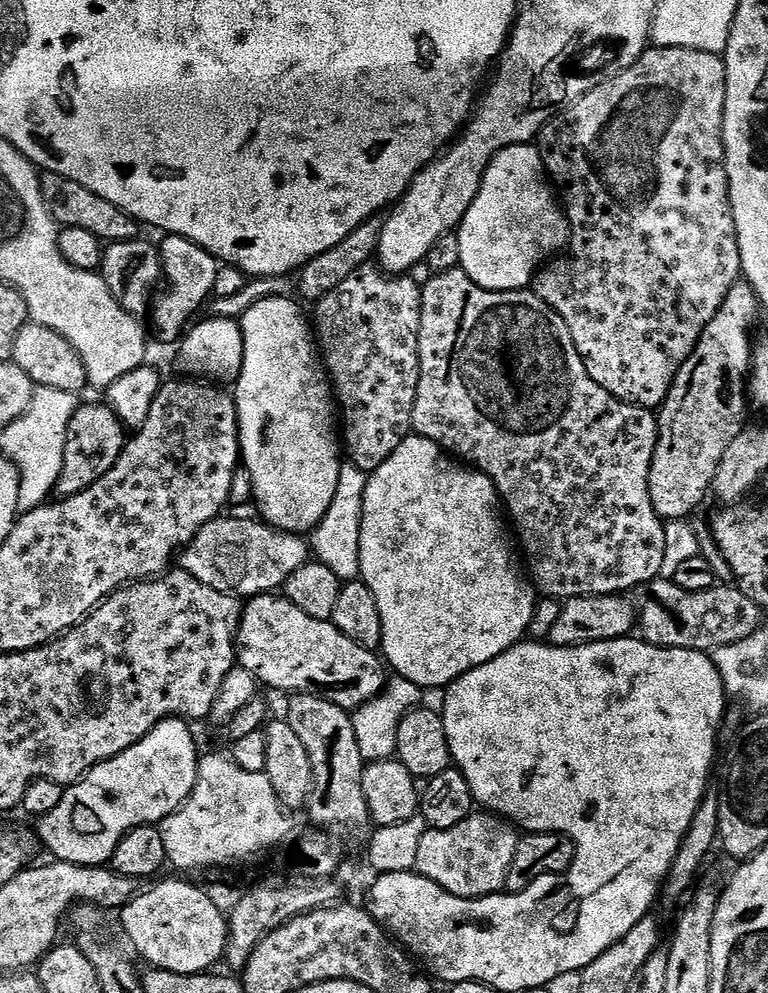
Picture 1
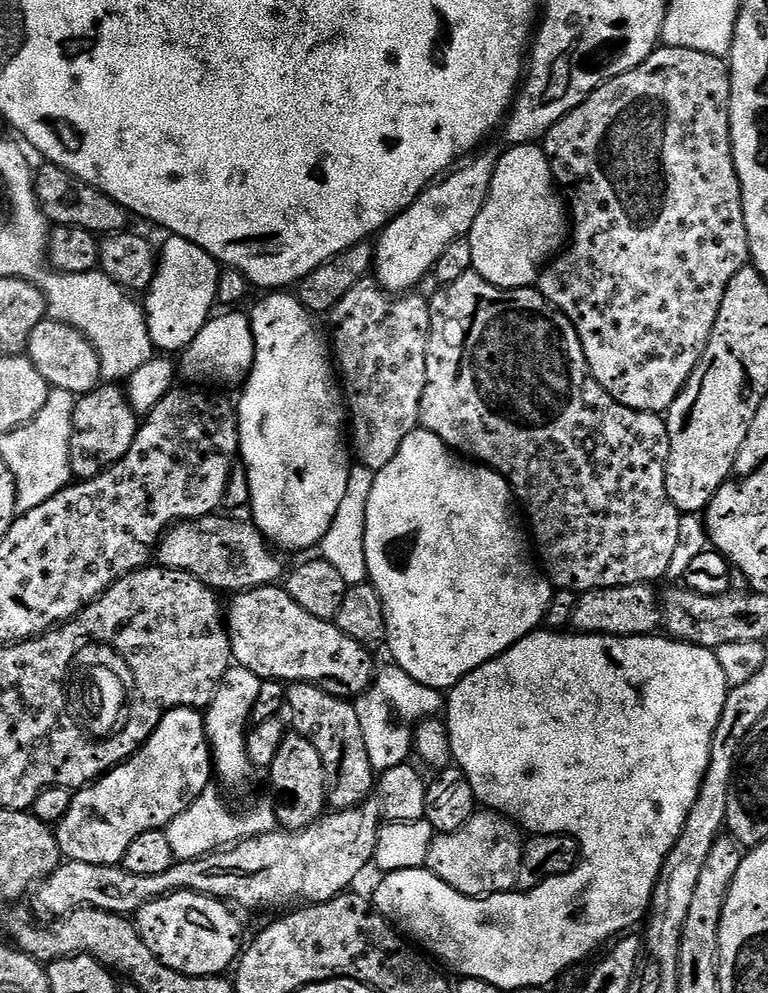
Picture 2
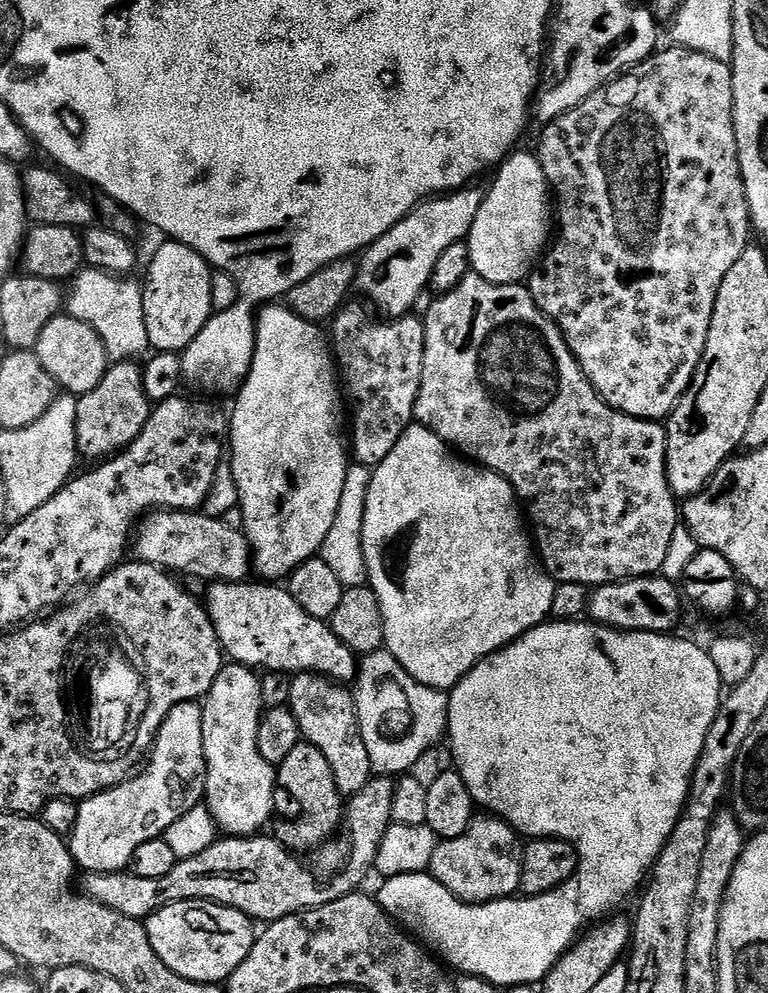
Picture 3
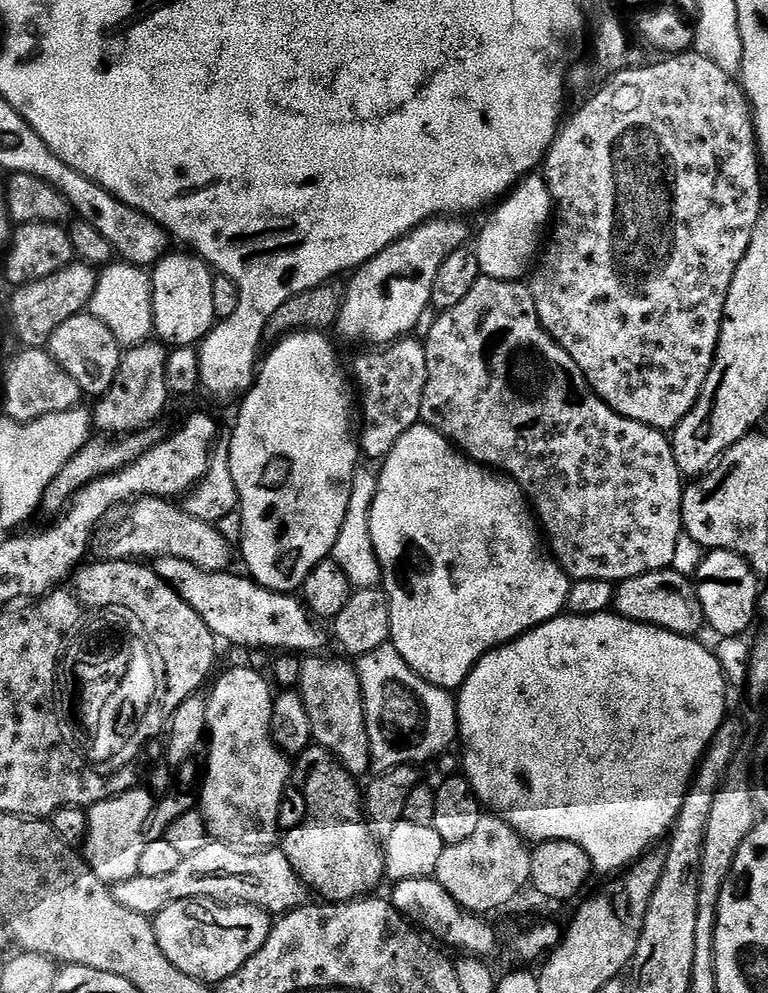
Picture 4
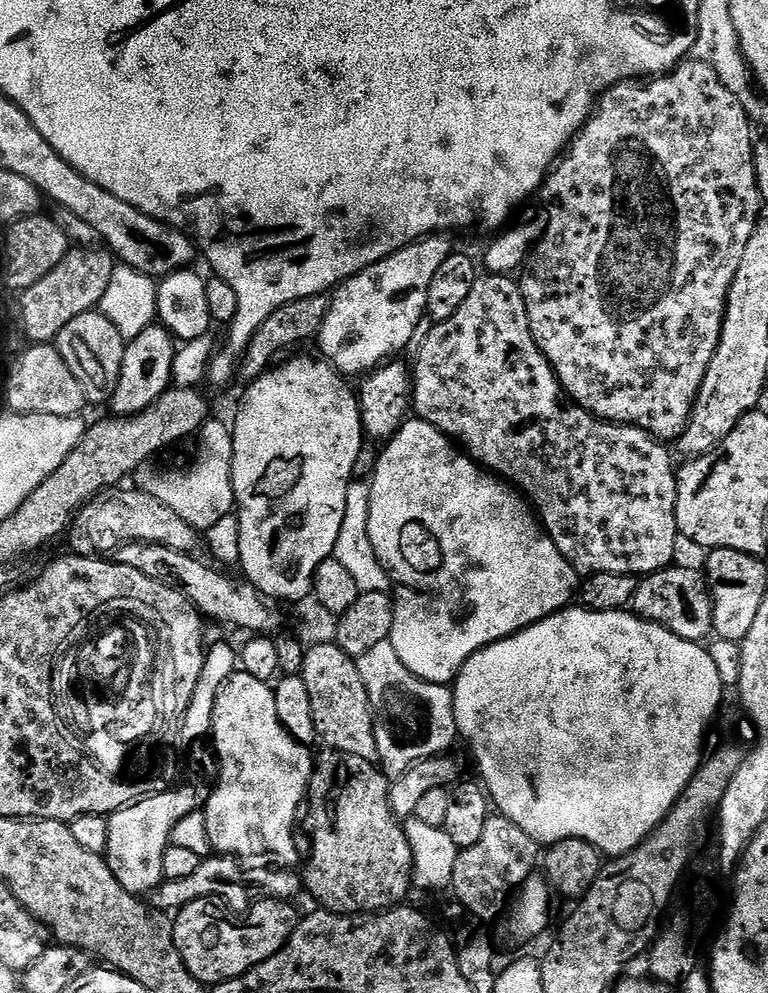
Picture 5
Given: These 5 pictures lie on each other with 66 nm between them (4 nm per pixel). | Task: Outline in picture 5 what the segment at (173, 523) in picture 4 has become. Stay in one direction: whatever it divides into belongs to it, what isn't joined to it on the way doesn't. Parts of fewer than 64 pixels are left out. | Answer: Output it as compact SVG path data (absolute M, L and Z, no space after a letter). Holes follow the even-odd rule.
M132 486L109 488L100 495L93 496L72 517L66 533L66 540L72 543L71 551L78 556L89 555L90 550L96 554L112 554L121 544L157 544L170 550L191 553L196 539L196 529L178 518L178 514L174 514L170 506L162 506L158 498Z

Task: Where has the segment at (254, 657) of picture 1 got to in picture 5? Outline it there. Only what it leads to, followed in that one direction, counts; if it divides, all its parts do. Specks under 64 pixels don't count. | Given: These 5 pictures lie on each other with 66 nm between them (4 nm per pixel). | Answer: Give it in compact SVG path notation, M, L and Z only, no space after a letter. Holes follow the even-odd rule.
M121 544L114 553L117 564L134 566L150 578L179 588L184 597L200 611L201 617L209 621L221 620L224 624L233 624L236 628L245 628L246 631L252 632L248 634L272 634L281 627L280 616L272 609L275 607L261 596L255 586L240 578L231 580L226 573L219 572L224 570L216 566L211 568L194 557L195 555L170 550L157 544Z

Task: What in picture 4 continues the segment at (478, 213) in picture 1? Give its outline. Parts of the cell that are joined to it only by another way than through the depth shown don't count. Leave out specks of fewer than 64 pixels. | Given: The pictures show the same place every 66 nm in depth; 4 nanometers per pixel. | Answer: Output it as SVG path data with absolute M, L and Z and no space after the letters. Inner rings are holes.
M543 175L525 176L507 196L491 209L491 212L492 217L485 222L476 244L474 240L474 251L480 263L480 271L483 275L495 280L523 281L529 275L541 251L546 229L554 216L552 195L544 184Z

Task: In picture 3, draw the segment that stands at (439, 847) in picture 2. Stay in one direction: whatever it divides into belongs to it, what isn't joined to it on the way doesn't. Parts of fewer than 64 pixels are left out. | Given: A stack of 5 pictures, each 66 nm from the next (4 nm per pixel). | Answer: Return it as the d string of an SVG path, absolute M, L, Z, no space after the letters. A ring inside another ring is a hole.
M491 814L473 819L472 825L466 830L466 834L458 834L458 838L440 840L434 850L431 875L436 877L450 894L454 894L463 904L491 904L493 900L507 900L515 897L520 892L520 875L522 866L522 840L515 828Z

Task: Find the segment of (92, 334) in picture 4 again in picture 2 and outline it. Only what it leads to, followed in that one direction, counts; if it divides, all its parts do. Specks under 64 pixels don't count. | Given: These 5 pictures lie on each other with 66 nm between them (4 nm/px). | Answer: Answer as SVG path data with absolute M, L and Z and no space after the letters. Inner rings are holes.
M45 318L41 324L34 326L28 339L26 355L34 362L38 374L46 378L49 389L70 390L73 396L79 398L94 391L101 383L100 359L94 346L68 324L59 324L57 320Z

